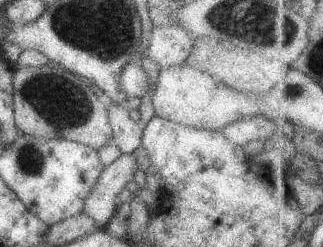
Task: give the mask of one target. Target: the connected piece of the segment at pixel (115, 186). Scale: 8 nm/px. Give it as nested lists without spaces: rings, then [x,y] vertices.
[[[133,153],[121,154],[101,172],[93,191],[85,200],[82,213],[88,214],[97,222],[98,228],[104,230],[120,205],[119,192],[126,189],[138,171],[136,156]]]

